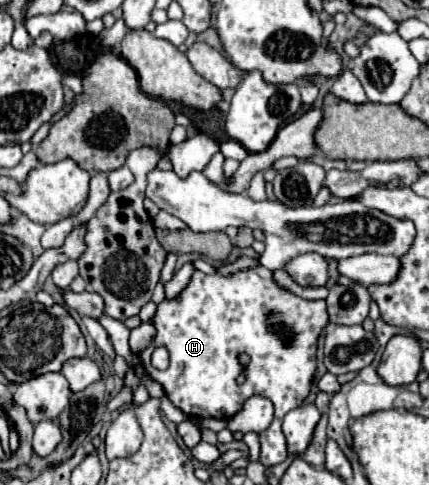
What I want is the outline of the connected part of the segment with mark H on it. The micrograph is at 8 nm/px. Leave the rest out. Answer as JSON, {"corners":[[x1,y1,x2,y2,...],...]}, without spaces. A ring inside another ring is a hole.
{"corners":[[243,256,233,264,219,266,215,274,195,272,189,286,179,296,175,296,173,300,163,300,157,306,157,312,153,316,155,336,153,336,151,344,143,352,139,352,139,358,141,358,145,372,153,380,163,384,163,390,169,396,169,400,177,408,181,408,187,416,213,416,213,418,227,420,239,412,241,404,247,398,251,398,255,394,269,398,275,406,275,418,273,418,273,424,265,432,259,434,261,436,259,462,265,466,275,466,287,458,287,442,285,442,285,436,281,430,283,416,289,410,301,406,309,394,311,380,315,374,317,338,321,334,321,328,329,322,329,316,327,316,325,300,311,302,311,300,303,300,303,298,283,290,281,286,277,286,273,282,271,272,257,264,259,264,257,258],[281,328,287,328,289,334,281,334],[159,344,167,346,171,352,171,362,165,372,153,368,151,360,149,360,153,348,157,348],[241,352,247,352,251,356,251,362,249,362,247,380,245,380,245,384,239,386,237,376,241,372,241,364,239,364,237,356]]}

